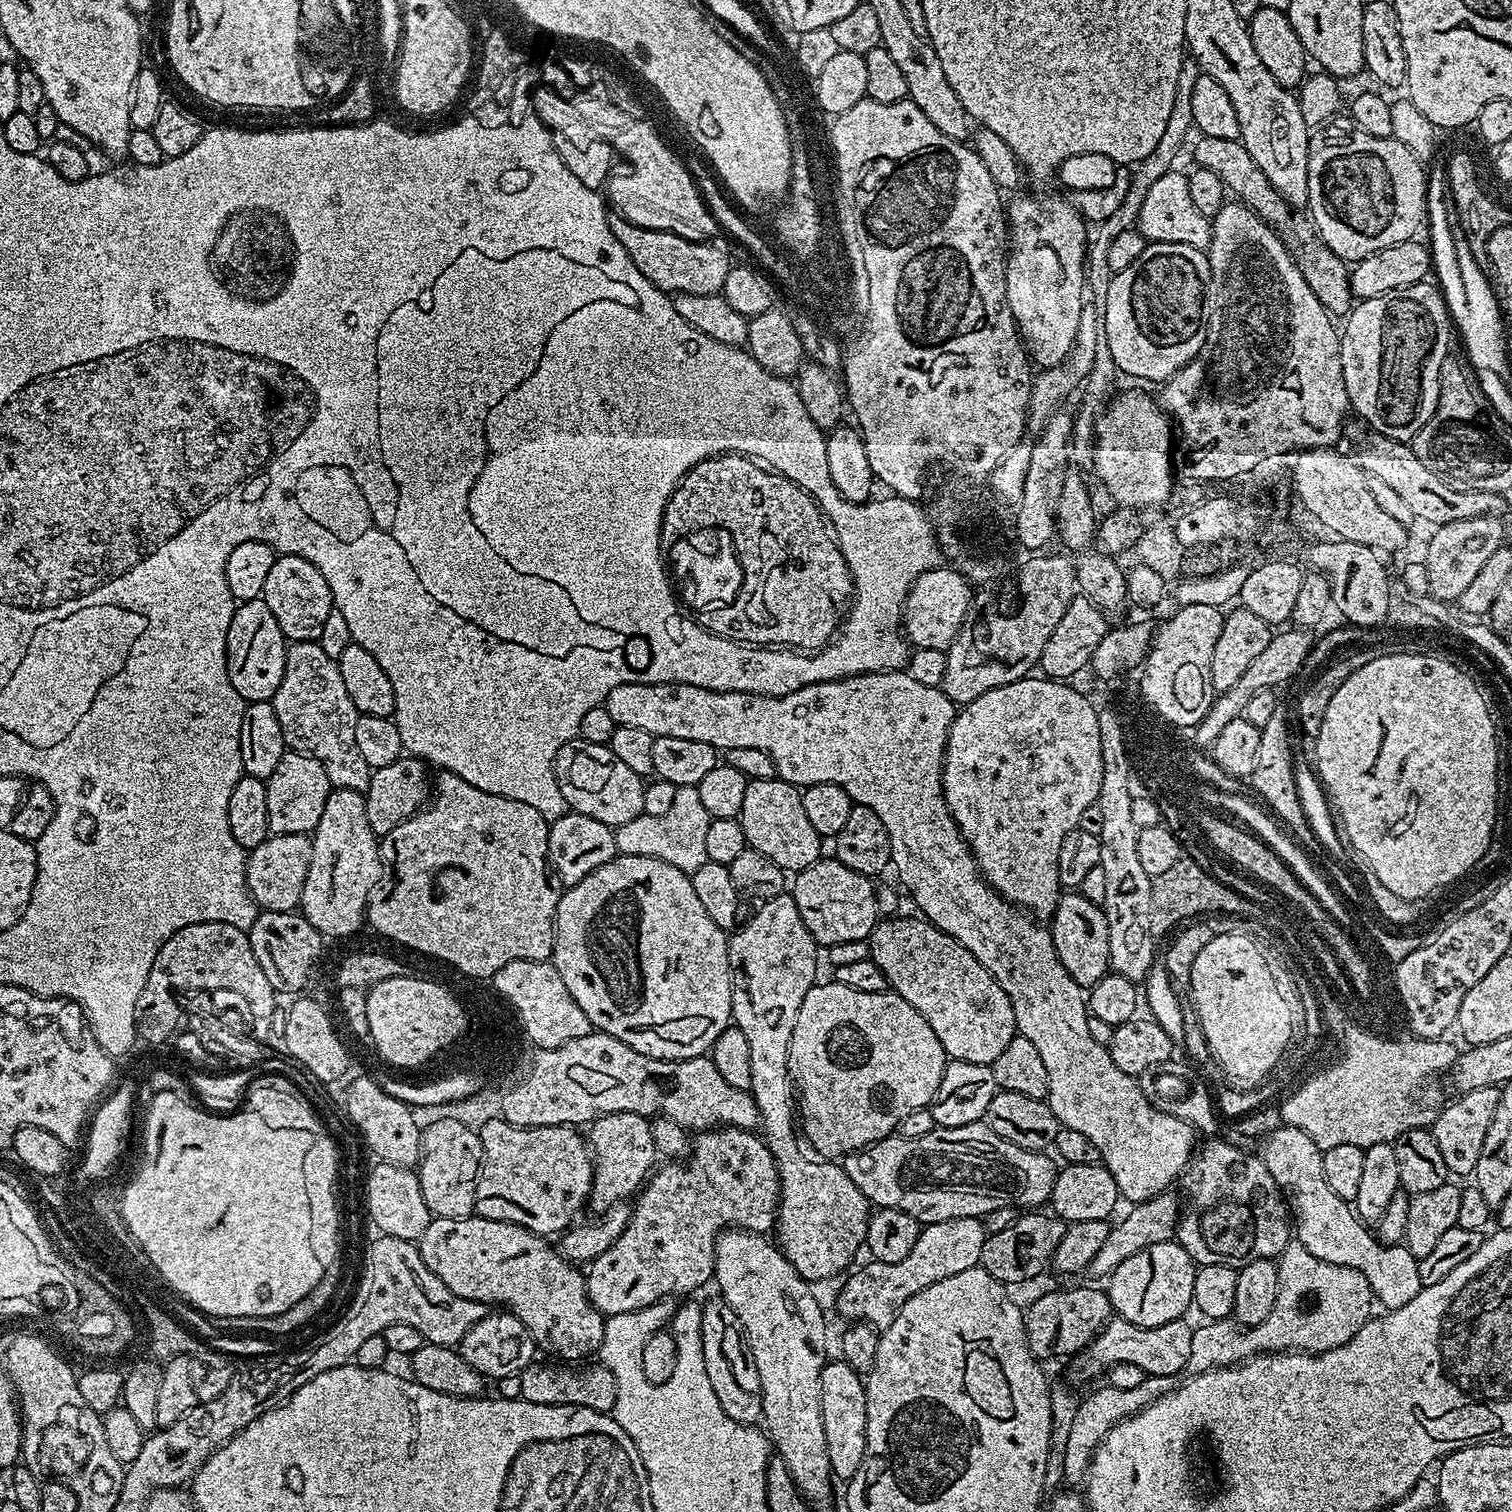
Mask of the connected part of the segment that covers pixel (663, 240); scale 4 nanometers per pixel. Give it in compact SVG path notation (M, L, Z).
M617 214L611 217L611 221L618 242L626 246L626 254L630 254L634 266L638 266L638 270L655 288L669 294L685 292L711 296L723 289L730 261L722 249L715 248L715 243L678 238L678 234L659 232L653 228L639 228Z

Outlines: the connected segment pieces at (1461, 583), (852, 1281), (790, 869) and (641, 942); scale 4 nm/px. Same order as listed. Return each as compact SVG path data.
M1479 516L1464 518L1462 522L1441 524L1428 540L1428 553L1422 556L1426 575L1430 578L1428 596L1445 602L1459 601L1461 594L1470 586L1482 566L1490 562L1494 550L1505 543L1504 524L1500 516Z
M964 1216L925 1224L918 1234L918 1242L914 1242L914 1250L910 1250L902 1262L869 1259L868 1264L862 1265L852 1277L847 1277L837 1296L835 1311L841 1312L848 1322L871 1324L877 1330L888 1328L898 1310L907 1300L914 1298L918 1290L926 1290L926 1286L934 1286L934 1282L977 1267L986 1236L984 1223L979 1217Z
M779 778L749 779L738 817L748 847L758 850L758 854L766 854L770 862L774 862L788 874L800 872L822 856L822 838L818 830L810 826L810 818L806 818L800 793L801 789L797 785L787 784Z
M618 854L610 862L606 862L606 866L598 866L598 870L594 870L594 874L586 874L586 878L582 878L582 882L565 887L560 892L560 901L556 907L556 935L552 941L550 962L558 970L558 974L562 974L562 982L566 982L566 990L570 990L574 1002L578 1002L578 1006L582 1006L582 1014L586 1014L586 1018L590 1018L595 1031L610 1034L614 1038L618 1038L618 1042L626 1042L626 1046L630 1046L634 1050L638 1050L638 1054L646 1054L650 1058L658 1058L659 1060L689 1060L695 1056L705 1055L711 1049L713 1042L729 1028L730 1021L732 1020L732 971L730 970L730 958L728 957L729 939L729 933L725 929L720 928L718 922L714 922L714 918L710 918L710 914L706 914L706 909L702 906L697 892L694 891L692 877L689 873L678 870L678 866L670 866L670 862L662 862L658 858L621 856Z

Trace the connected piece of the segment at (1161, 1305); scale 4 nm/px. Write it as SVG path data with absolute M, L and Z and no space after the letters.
M1175 1239L1146 1246L1131 1258L1126 1258L1107 1277L1106 1291L1112 1303L1113 1313L1126 1322L1134 1322L1143 1328L1162 1326L1174 1322L1185 1315L1187 1308L1193 1307L1194 1278L1197 1263Z

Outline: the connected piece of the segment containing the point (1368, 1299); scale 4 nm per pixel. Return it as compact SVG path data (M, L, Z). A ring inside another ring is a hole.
M1296 1238L1289 1239L1288 1245L1282 1250L1278 1257L1278 1298L1274 1298L1274 1310L1263 1322L1249 1324L1247 1326L1236 1323L1235 1319L1209 1320L1197 1323L1192 1330L1190 1338L1190 1362L1187 1371L1195 1374L1198 1372L1208 1372L1211 1368L1230 1368L1233 1364L1243 1364L1252 1356L1259 1356L1262 1352L1325 1352L1334 1350L1366 1322L1373 1319L1372 1304L1374 1297L1369 1282L1356 1269L1350 1266L1331 1265L1319 1258L1314 1258L1304 1245L1300 1244Z

